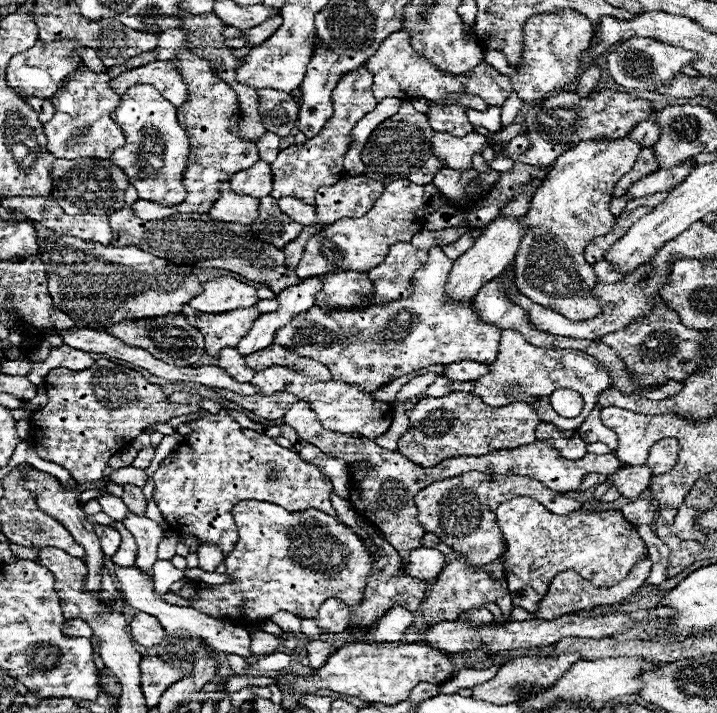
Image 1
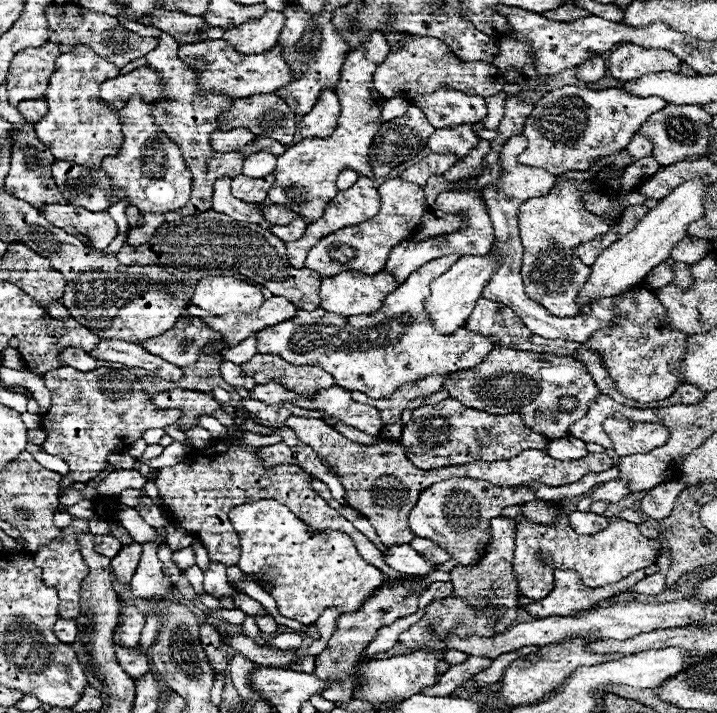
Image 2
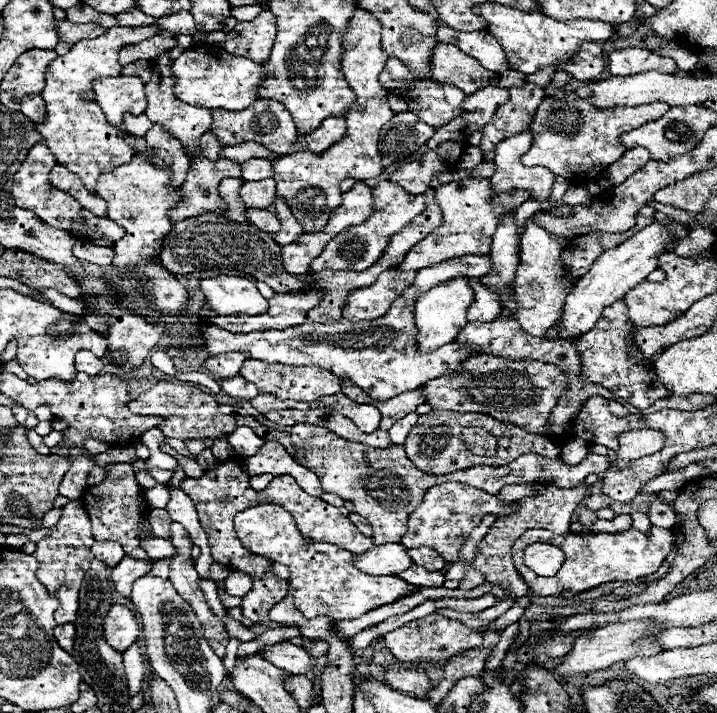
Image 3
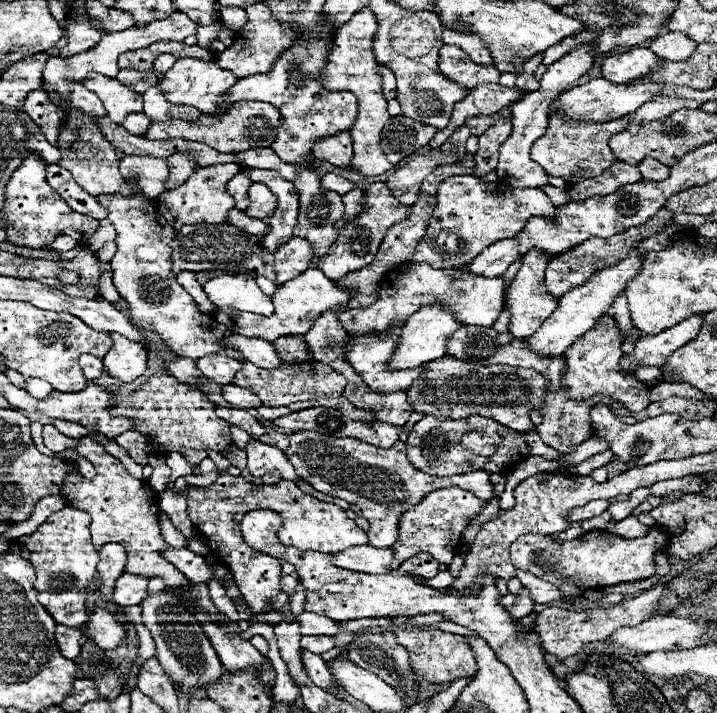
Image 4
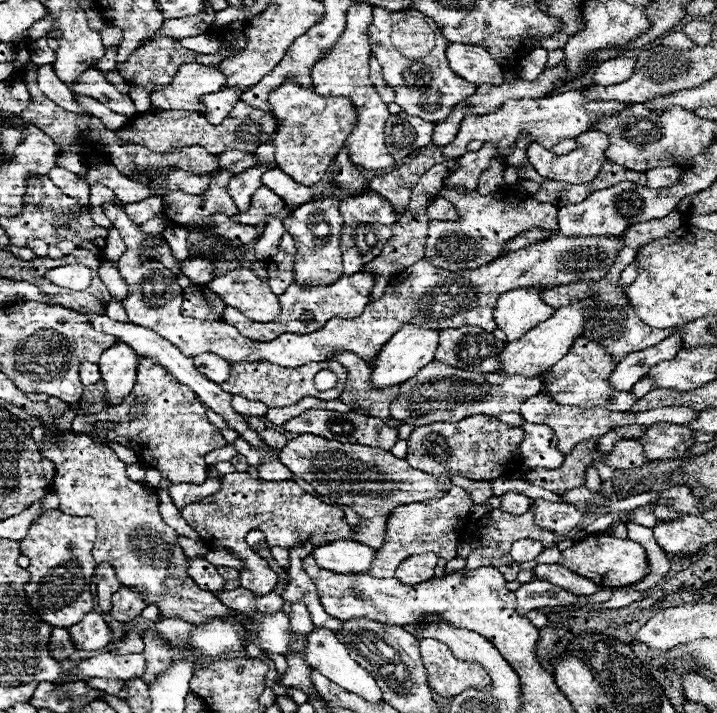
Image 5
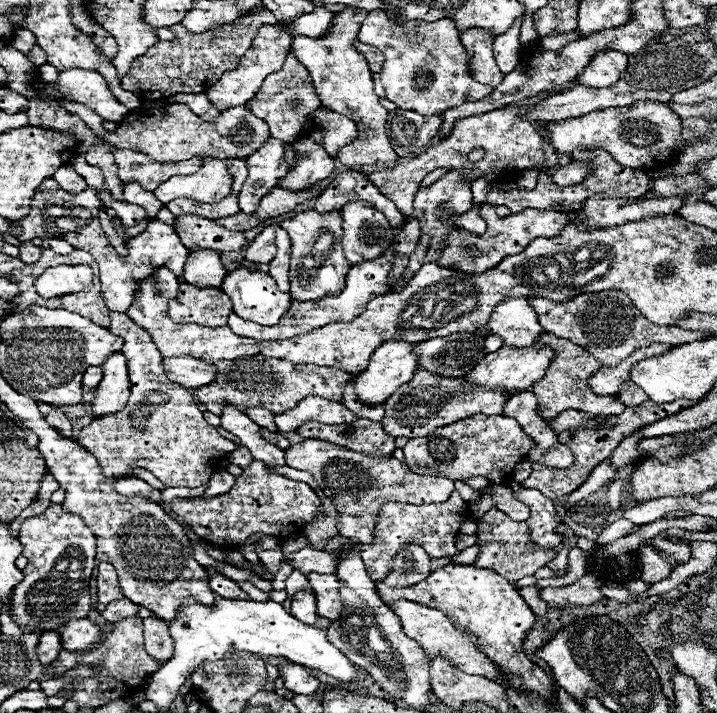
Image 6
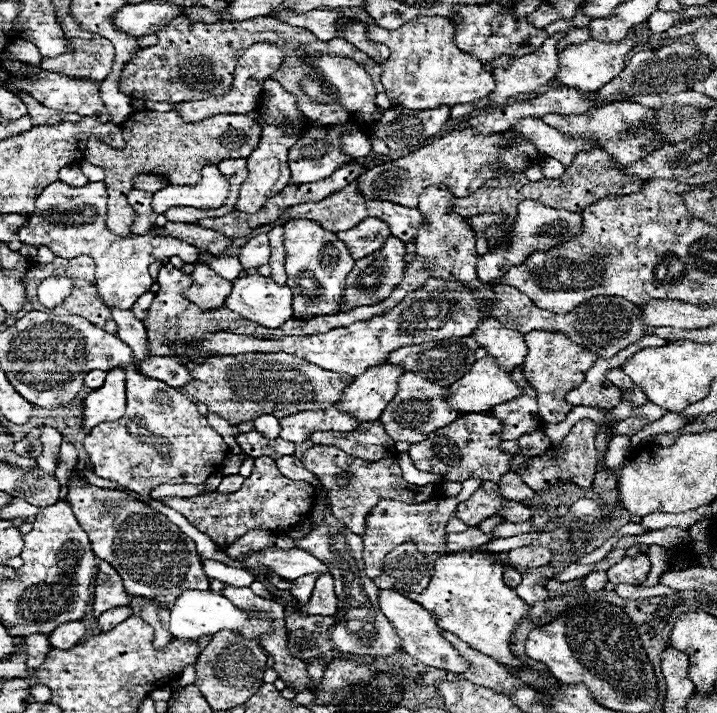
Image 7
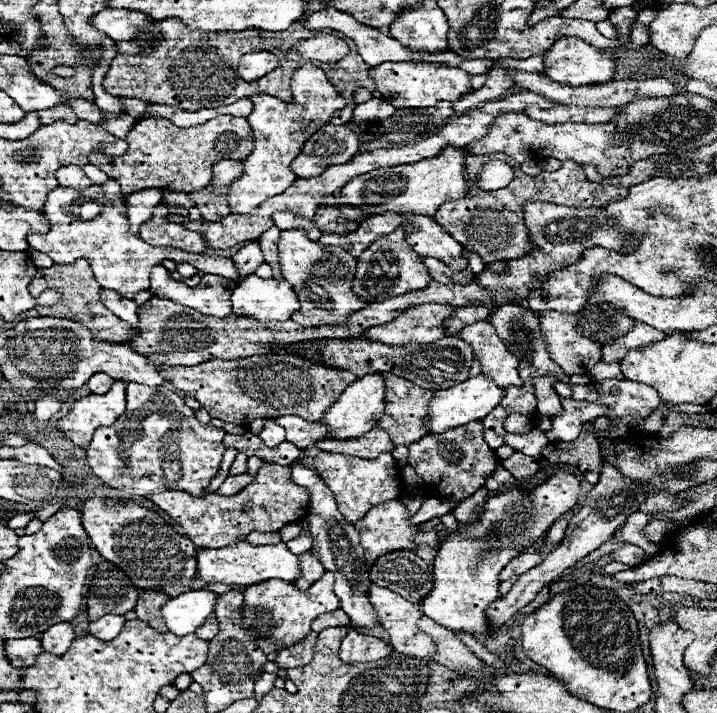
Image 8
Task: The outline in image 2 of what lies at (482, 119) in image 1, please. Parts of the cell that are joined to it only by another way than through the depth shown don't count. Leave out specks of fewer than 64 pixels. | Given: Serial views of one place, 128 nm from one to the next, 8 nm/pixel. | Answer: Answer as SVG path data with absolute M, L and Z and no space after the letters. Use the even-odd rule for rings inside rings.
M496 94L496 98L486 98L488 116L482 122L486 128L496 128L500 124L500 118L504 116L504 104L506 104L506 94Z

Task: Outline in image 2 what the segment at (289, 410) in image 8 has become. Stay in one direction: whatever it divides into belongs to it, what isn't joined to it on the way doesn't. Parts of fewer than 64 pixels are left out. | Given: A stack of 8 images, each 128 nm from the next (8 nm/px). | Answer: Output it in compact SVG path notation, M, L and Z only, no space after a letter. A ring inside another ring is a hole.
M256 354L252 360L242 364L242 370L258 384L276 380L288 390L300 392L304 396L336 384L334 378L318 366L294 366L282 360L278 354Z

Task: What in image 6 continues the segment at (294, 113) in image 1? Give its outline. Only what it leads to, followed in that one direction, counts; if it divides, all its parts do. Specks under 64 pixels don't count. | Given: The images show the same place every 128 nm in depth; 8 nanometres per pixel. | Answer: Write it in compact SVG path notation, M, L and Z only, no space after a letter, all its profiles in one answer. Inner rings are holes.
M42 64L42 66L38 68L38 72L40 72L40 78L42 78L44 82L48 82L48 84L50 84L50 82L54 82L54 84L58 82L58 74L60 74L60 72L58 72L54 66ZM66 102L64 108L72 114L78 114L94 130L94 134L104 138L104 144L98 142L96 146L90 146L90 150L84 154L84 158L86 158L86 162L90 162L90 166L96 166L104 172L106 188L118 200L122 200L120 194L122 194L124 184L118 178L116 162L112 158L110 146L144 152L150 158L154 158L156 162L182 162L182 160L190 160L194 156L200 156L200 158L206 158L206 156L210 156L210 158L246 158L248 154L258 150L270 138L268 124L264 120L256 118L246 106L234 106L234 108L224 110L220 114L220 118L216 118L214 122L200 120L186 104L170 104L166 108L164 106L162 108L140 106L140 108L132 110L132 114L128 114L128 118L124 118L124 122L120 122L120 126L114 132L104 130L102 118L88 106Z

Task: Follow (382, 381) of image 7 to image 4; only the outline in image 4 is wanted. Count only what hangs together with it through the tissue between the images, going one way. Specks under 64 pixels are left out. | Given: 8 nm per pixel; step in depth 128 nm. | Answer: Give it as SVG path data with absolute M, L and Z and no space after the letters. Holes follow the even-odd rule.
M424 304L420 306L418 312L414 312L406 324L404 324L404 334L400 336L396 354L392 356L390 366L394 370L410 370L412 366L422 366L424 362L442 358L446 354L446 342L448 338L460 328L462 324L454 318L450 308L446 304Z

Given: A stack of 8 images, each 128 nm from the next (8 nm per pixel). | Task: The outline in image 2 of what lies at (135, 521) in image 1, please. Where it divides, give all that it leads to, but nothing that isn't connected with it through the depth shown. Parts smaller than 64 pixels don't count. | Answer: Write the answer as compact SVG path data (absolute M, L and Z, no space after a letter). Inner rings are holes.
M154 528L158 534L158 542L144 542L142 544L142 556L140 564L132 576L132 594L136 598L148 600L152 596L158 596L160 600L170 600L174 594L174 586L162 578L162 562L156 556L156 548L160 542L166 540L166 528Z

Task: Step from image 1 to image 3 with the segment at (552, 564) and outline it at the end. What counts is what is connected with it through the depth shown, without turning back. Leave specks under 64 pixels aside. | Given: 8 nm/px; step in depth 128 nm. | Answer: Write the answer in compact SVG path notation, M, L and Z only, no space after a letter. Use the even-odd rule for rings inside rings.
M532 528L526 530L514 544L512 548L512 560L516 570L520 572L520 576L524 578L524 582L528 584L530 592L534 596L558 596L562 590L570 590L570 592L584 592L614 580L636 580L640 576L648 576L652 572L658 570L658 566L662 564L662 560L668 556L668 552L672 550L672 530L658 530L658 528L650 528L650 536L644 536L640 530L630 528L624 530L620 534L552 534L548 530L540 530L540 528ZM534 542L542 542L542 544L552 544L562 548L566 560L562 564L562 568L558 570L556 576L552 578L542 578L536 572L532 572L522 556L524 556L524 548L534 544Z

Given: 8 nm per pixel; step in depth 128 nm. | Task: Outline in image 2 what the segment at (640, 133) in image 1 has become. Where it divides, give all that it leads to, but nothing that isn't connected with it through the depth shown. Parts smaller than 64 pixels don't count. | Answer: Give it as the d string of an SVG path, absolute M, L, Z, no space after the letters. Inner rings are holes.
M636 134L636 136L630 140L630 144L626 146L626 150L632 154L632 158L634 158L634 162L636 162L636 160L652 154L652 142L650 142L650 138L646 138L644 134Z

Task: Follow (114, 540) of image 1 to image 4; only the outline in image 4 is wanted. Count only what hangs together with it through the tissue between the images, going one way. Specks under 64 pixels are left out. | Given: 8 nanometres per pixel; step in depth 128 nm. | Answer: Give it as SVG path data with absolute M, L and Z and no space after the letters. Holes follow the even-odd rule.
M110 542L104 544L100 550L100 562L98 562L98 576L100 576L100 592L104 600L112 602L112 586L116 578L124 572L126 564L126 552L120 544Z

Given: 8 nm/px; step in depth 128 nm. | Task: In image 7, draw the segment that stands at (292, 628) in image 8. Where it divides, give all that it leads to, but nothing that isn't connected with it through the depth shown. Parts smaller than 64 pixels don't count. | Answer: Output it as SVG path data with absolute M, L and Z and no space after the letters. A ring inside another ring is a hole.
M322 574L316 580L312 598L308 600L306 608L302 606L298 612L304 616L334 616L336 612L336 594L334 594L334 584L330 574Z

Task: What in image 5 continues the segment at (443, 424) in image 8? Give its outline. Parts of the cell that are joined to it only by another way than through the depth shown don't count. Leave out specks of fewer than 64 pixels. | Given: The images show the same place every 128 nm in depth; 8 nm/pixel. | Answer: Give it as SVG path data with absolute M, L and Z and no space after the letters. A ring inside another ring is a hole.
M584 298L584 300L576 300L568 306L558 308L548 320L540 322L536 328L528 330L520 340L508 342L506 348L502 350L502 366L500 366L500 374L542 374L544 370L552 368L560 358L564 358L574 342L574 338L582 336L584 332L584 312L598 304L596 298Z

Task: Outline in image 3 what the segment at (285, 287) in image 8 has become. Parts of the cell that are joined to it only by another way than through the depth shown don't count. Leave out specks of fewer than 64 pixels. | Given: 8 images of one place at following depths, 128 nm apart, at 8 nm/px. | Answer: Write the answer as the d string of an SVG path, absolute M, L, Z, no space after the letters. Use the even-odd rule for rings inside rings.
M216 276L200 282L204 302L218 316L228 314L264 314L268 300L258 292L254 282L240 276Z

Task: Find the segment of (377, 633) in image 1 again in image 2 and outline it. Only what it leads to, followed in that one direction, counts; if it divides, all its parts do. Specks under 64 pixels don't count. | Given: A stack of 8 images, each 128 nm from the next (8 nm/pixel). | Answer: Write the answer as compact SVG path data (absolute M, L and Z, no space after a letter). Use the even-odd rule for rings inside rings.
M410 614L404 618L394 620L388 626L382 626L376 634L376 638L366 646L364 654L378 654L378 652L388 652L396 642L398 642L398 634L408 630L408 626L412 626L418 620L418 614Z

